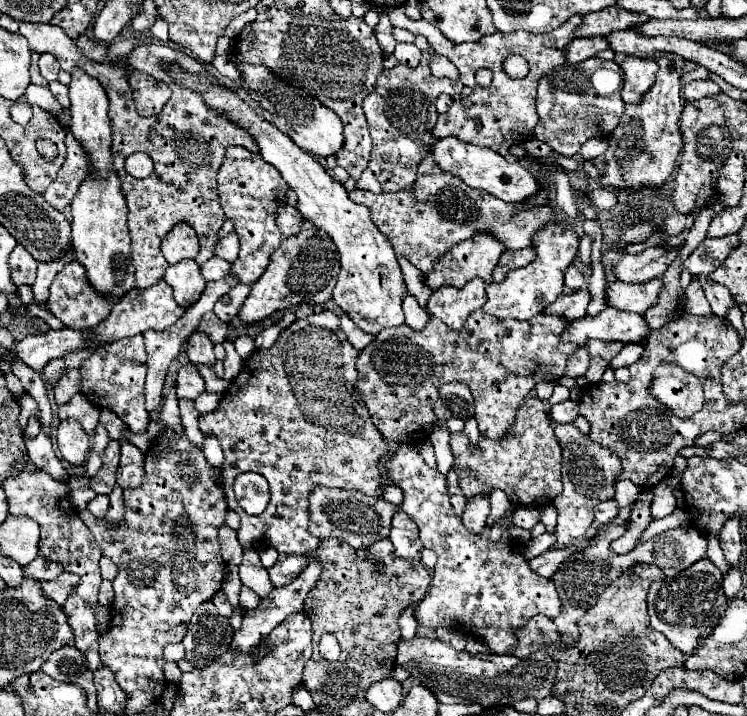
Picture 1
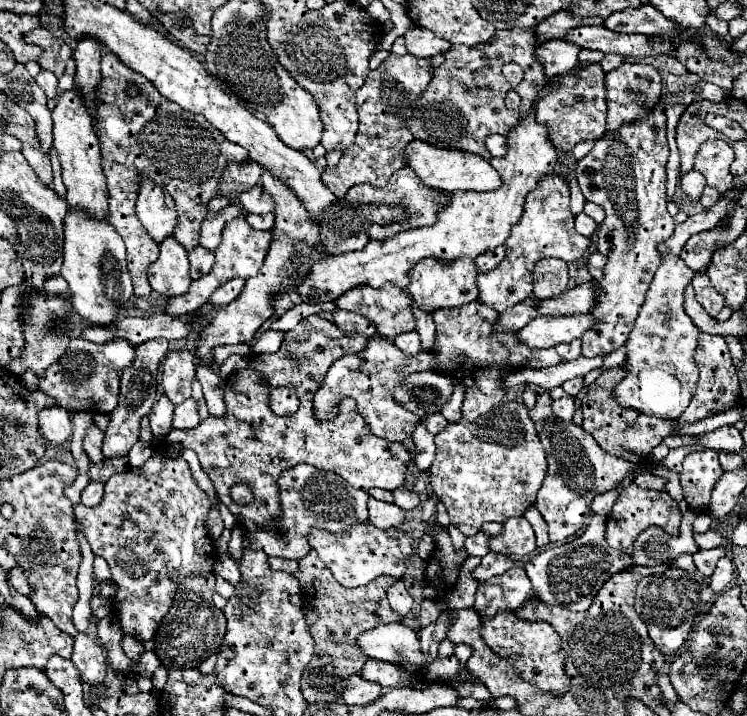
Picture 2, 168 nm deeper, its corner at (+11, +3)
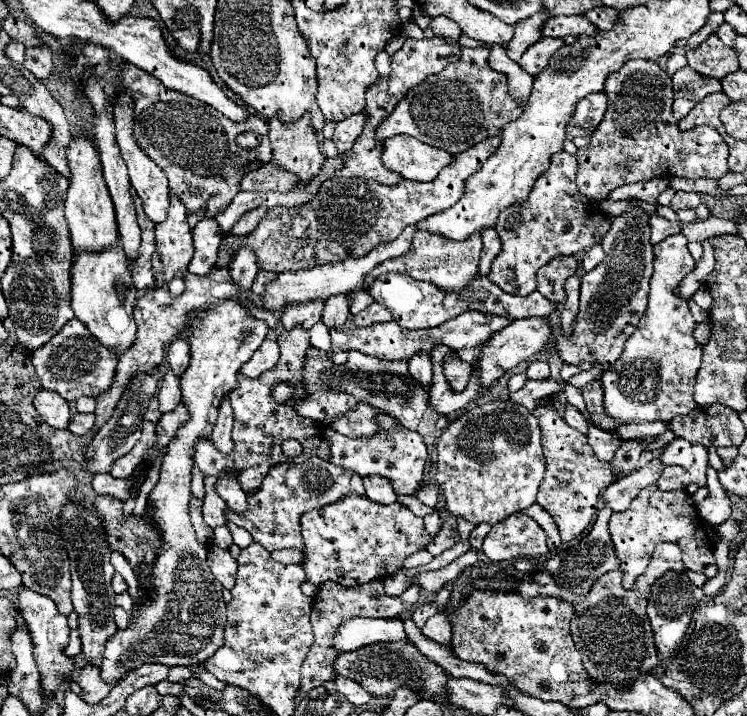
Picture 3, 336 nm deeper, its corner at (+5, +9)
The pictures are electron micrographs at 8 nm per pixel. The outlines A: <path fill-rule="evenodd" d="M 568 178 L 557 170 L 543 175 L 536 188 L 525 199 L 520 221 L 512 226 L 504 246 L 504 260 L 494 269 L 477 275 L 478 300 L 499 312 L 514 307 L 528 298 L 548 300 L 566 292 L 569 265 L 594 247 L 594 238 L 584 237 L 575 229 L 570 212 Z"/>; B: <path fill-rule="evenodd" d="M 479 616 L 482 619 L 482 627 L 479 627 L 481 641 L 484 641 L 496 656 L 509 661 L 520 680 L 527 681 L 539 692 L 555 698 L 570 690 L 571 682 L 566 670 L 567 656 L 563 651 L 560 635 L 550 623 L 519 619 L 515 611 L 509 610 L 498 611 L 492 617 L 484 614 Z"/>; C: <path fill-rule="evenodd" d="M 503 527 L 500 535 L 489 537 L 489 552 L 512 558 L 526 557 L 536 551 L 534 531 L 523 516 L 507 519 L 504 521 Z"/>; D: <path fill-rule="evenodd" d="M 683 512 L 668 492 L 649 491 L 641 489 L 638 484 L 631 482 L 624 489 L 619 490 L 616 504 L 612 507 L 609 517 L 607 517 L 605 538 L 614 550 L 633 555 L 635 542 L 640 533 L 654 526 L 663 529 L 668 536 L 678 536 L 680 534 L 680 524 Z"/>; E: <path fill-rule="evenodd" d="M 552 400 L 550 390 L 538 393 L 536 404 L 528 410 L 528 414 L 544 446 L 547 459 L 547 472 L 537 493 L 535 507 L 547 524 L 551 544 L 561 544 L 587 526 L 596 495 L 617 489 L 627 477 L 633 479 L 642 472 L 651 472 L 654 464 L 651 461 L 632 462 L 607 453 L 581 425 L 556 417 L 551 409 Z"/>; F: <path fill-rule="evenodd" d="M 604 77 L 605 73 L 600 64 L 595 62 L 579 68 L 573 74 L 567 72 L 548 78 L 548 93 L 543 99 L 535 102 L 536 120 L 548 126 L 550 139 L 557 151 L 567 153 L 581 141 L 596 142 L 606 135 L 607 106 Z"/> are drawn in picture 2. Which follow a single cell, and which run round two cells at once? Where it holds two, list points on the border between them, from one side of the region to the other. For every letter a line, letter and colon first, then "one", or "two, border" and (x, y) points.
A: two, border (567, 264), (559, 258), (548, 257), (539, 260), (532, 270), (533, 297)
B: one
C: one
D: one
E: one
F: one

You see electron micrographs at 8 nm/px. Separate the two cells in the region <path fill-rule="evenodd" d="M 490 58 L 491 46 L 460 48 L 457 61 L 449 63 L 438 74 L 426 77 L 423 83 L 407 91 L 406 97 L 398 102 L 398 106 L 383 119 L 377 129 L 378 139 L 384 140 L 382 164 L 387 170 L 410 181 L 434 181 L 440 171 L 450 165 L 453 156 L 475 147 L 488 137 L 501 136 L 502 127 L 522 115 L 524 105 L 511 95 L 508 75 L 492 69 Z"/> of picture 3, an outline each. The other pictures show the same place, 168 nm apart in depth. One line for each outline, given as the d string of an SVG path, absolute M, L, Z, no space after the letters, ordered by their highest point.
M491 46L460 48L457 61L407 91L406 97L379 124L378 139L408 135L456 156L488 137L501 136L502 127L518 119L524 105L511 95L508 75L492 69L490 58Z
M398 134L384 140L382 164L403 179L416 182L434 181L453 160L446 150L422 143L415 137Z

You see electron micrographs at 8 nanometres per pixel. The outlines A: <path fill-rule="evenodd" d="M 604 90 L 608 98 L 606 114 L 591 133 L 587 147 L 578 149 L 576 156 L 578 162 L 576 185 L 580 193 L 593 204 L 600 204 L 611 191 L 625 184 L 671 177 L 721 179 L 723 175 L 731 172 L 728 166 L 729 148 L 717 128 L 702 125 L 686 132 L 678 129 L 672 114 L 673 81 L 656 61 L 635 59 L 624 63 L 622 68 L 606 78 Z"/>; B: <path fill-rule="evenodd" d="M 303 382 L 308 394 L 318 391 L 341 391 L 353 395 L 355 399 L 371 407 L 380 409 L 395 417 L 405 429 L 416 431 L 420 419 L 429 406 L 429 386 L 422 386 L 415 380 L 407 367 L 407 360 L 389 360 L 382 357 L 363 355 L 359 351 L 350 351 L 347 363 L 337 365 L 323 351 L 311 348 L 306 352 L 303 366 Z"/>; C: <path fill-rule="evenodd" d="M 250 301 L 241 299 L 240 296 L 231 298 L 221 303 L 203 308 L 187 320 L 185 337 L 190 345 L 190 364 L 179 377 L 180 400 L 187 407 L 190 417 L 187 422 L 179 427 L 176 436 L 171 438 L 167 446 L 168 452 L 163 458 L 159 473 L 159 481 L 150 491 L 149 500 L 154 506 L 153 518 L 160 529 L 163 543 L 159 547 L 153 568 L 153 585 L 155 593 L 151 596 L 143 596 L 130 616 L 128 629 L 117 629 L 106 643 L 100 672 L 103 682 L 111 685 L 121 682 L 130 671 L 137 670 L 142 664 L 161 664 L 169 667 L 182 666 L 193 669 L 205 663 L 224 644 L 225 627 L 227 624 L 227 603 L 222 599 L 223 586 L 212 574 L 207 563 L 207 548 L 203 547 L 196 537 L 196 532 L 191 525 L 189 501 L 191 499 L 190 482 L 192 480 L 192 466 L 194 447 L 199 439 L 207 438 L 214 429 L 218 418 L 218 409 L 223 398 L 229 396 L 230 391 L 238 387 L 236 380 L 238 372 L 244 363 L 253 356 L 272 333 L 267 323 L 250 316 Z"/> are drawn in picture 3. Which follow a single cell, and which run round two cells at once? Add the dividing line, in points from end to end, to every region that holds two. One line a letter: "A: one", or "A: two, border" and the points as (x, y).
A: one
B: one
C: one

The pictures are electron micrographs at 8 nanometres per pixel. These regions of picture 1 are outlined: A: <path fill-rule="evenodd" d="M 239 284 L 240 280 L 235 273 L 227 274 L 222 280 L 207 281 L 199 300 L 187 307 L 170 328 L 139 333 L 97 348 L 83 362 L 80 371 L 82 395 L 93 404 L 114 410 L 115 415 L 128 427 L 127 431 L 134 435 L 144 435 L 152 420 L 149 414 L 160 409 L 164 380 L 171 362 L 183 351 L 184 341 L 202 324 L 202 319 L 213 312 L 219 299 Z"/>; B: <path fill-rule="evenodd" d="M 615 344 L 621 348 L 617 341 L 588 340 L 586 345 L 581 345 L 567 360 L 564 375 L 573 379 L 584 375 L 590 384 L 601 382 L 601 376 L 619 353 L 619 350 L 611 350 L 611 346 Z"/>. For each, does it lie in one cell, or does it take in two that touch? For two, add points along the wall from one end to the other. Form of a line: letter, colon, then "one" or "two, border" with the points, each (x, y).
A: two, border (143, 333), (147, 367), (144, 381), (144, 400), (145, 407), (150, 412)
B: two, border (586, 345), (589, 360), (585, 374)

